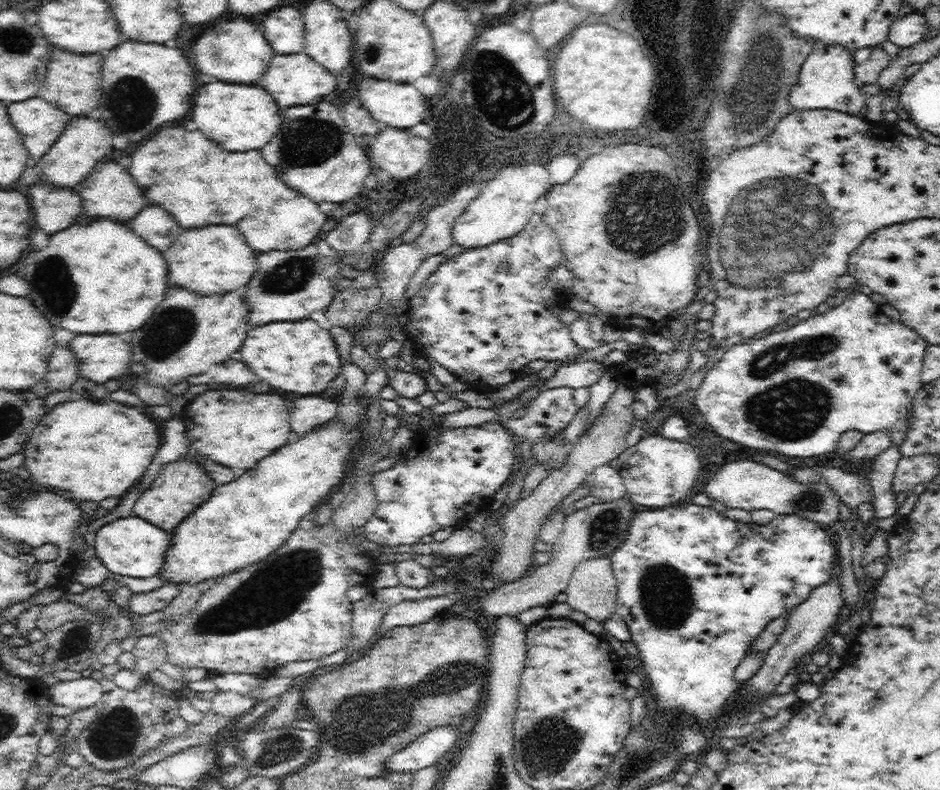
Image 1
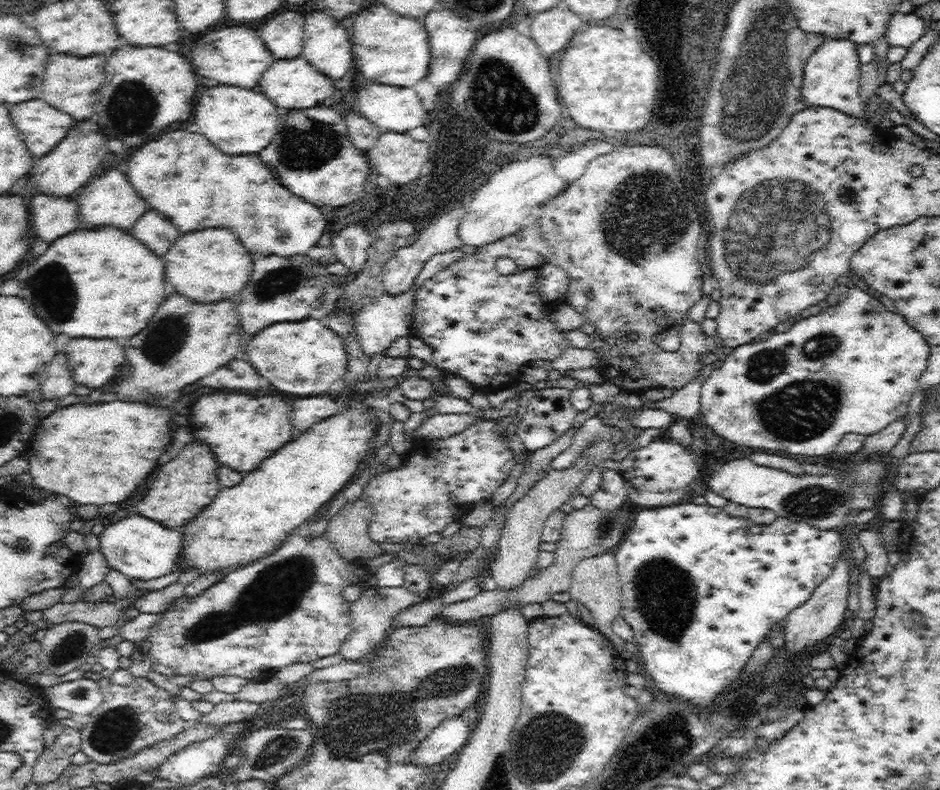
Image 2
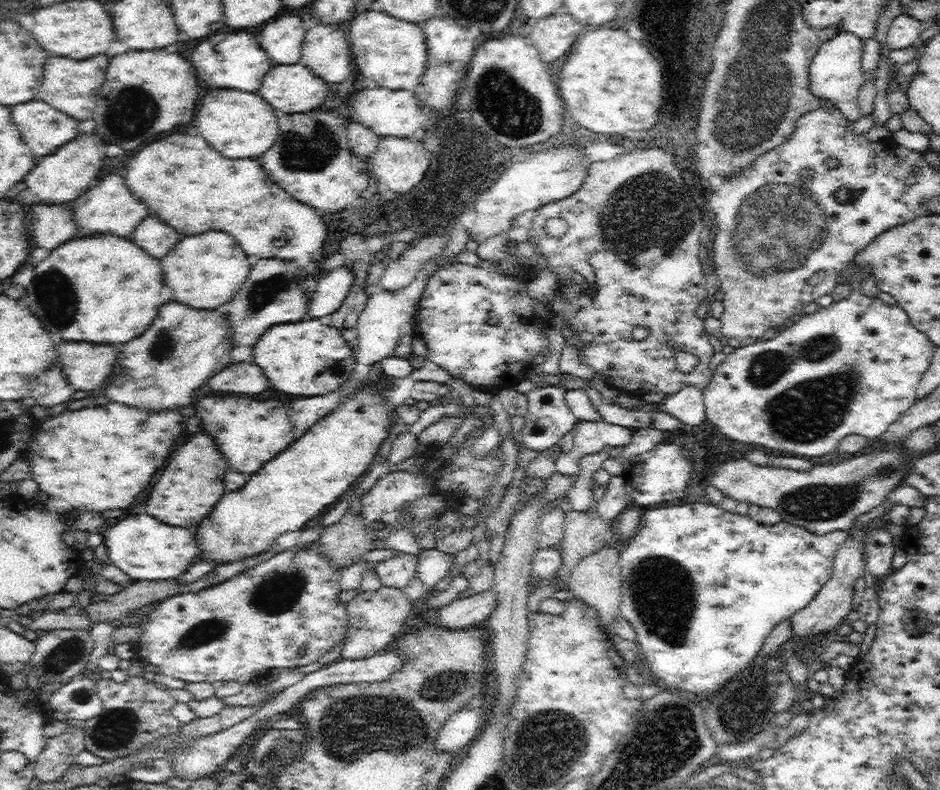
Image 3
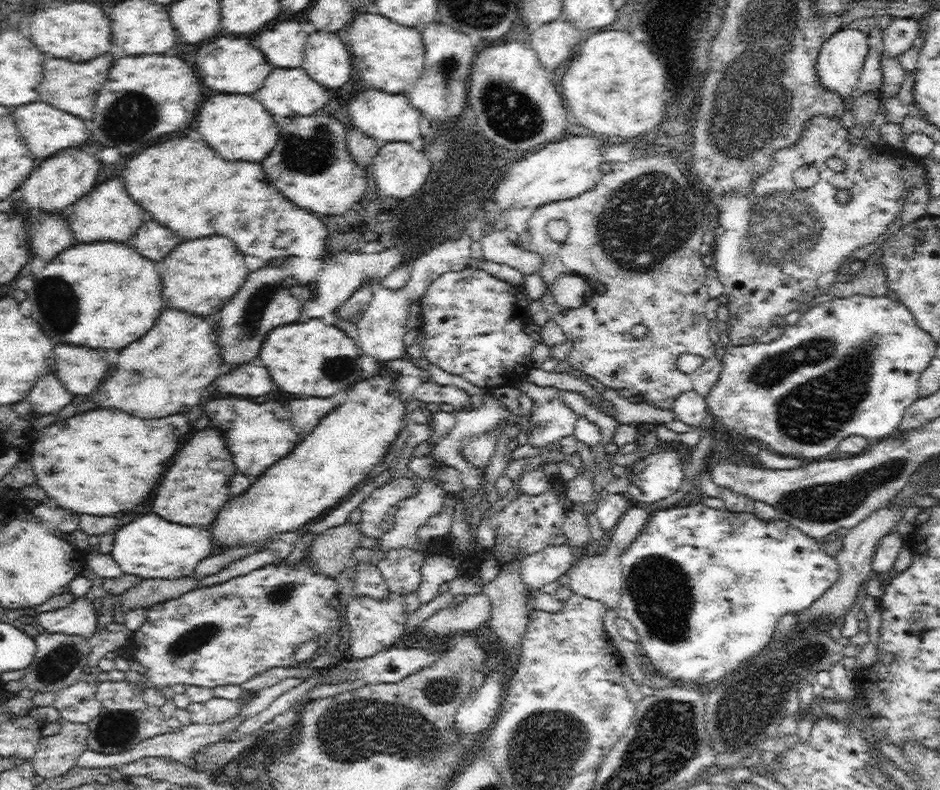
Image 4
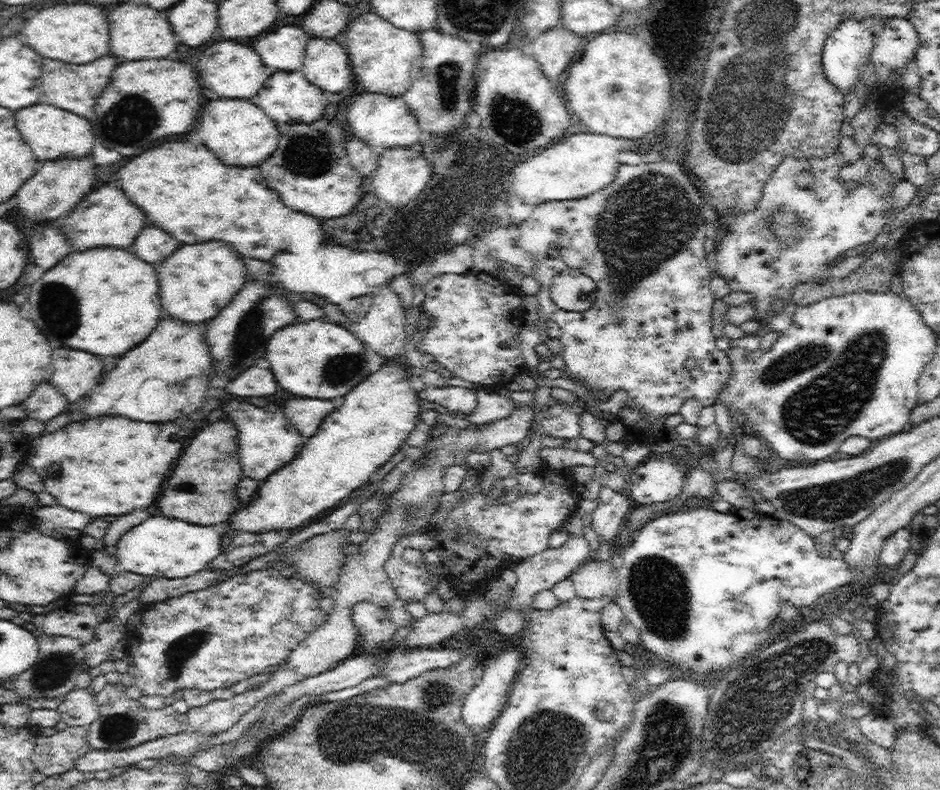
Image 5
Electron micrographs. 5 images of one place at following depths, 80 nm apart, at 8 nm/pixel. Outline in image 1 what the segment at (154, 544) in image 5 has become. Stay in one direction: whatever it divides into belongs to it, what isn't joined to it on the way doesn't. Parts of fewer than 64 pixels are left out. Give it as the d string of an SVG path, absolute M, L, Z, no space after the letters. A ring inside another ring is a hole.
M138 516L120 517L110 524L104 524L96 532L94 542L95 558L107 569L110 575L125 575L139 579L154 577L161 568L160 554L165 552L170 534L149 524Z

